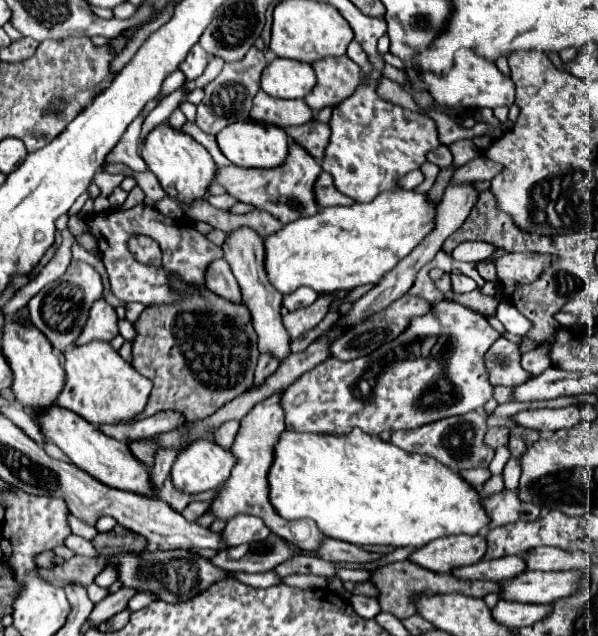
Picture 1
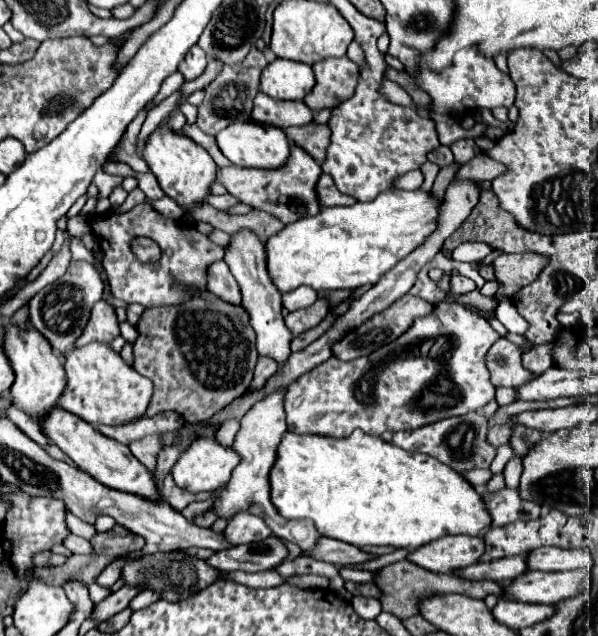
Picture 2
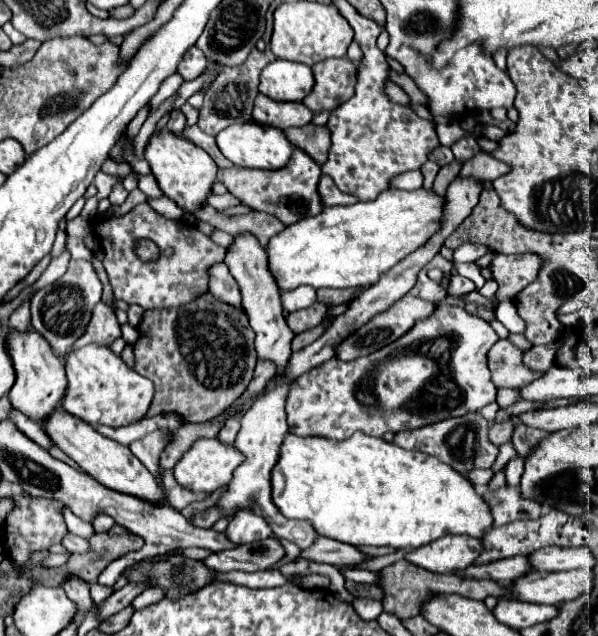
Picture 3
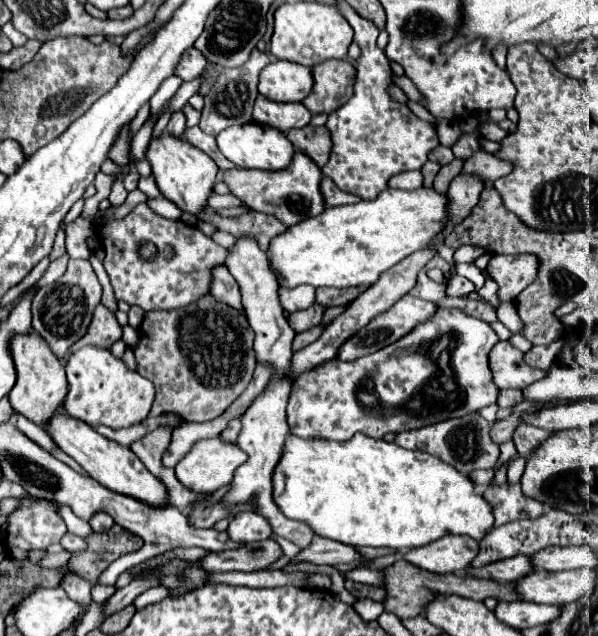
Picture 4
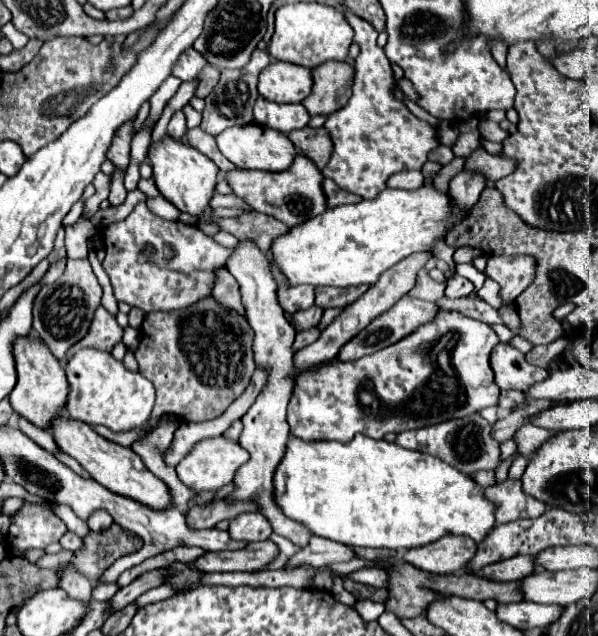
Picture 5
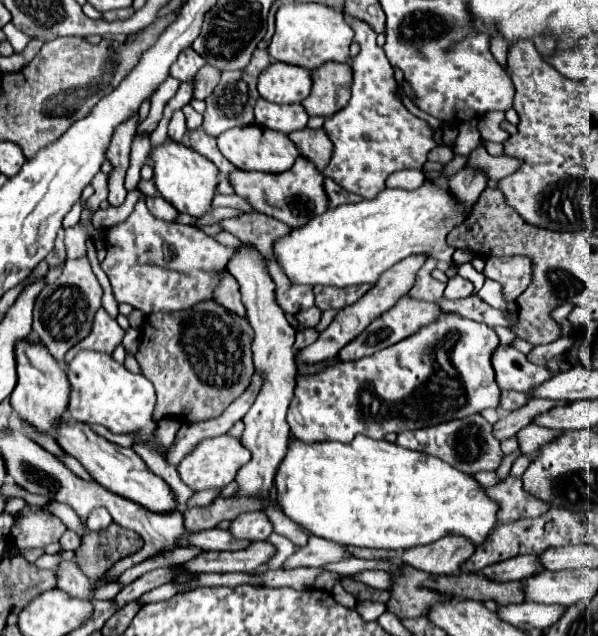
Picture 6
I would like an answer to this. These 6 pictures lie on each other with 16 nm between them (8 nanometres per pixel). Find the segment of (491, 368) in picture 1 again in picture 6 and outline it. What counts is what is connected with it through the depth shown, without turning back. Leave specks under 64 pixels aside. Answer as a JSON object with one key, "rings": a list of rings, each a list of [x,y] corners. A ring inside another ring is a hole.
{"rings":[[[498,346],[492,356],[492,366],[496,370],[496,382],[502,390],[516,390],[522,394],[530,394],[536,386],[552,376],[546,366],[532,364],[514,346]]]}

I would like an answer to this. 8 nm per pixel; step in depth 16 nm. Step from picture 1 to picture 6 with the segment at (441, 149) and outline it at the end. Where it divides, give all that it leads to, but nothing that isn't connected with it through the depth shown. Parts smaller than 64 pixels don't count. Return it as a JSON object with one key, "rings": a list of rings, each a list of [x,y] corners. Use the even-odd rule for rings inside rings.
{"rings":[[[438,146],[438,148],[432,148],[428,152],[428,160],[430,162],[442,162],[442,164],[448,164],[452,160],[452,150],[448,146]]]}

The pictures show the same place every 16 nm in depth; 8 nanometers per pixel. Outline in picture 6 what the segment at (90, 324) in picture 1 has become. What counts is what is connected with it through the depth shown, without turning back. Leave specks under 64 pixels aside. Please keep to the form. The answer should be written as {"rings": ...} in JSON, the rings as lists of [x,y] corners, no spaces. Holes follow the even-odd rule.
{"rings":[[[100,308],[100,312],[96,312],[96,320],[94,320],[94,328],[90,332],[90,336],[86,340],[82,340],[80,344],[76,344],[76,348],[70,348],[64,356],[64,362],[72,362],[72,358],[78,354],[78,350],[96,350],[96,352],[104,352],[104,354],[112,354],[114,348],[122,342],[124,338],[124,330],[118,326],[116,320],[112,320],[104,308]]]}

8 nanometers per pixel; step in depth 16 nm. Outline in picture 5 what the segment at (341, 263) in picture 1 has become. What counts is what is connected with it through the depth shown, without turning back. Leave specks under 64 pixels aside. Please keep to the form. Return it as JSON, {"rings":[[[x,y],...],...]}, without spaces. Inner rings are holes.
{"rings":[[[424,184],[418,190],[392,190],[386,188],[374,200],[362,200],[358,204],[346,204],[328,208],[324,214],[310,218],[308,222],[294,226],[288,234],[280,236],[272,244],[272,262],[284,272],[290,286],[310,284],[310,286],[360,286],[374,284],[382,272],[404,260],[414,252],[430,252],[448,264],[454,264],[454,248],[446,246],[446,232],[462,222],[462,216],[454,212],[454,202],[448,192],[438,190],[434,184]]]}

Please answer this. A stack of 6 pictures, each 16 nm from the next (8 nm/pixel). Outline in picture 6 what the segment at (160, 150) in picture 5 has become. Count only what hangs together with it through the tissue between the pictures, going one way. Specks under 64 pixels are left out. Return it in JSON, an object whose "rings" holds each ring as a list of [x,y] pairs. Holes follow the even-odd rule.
{"rings":[[[172,140],[152,150],[150,158],[154,164],[154,184],[158,194],[168,200],[180,214],[200,218],[212,210],[212,200],[218,188],[218,168],[208,158],[182,144],[172,144]]]}

